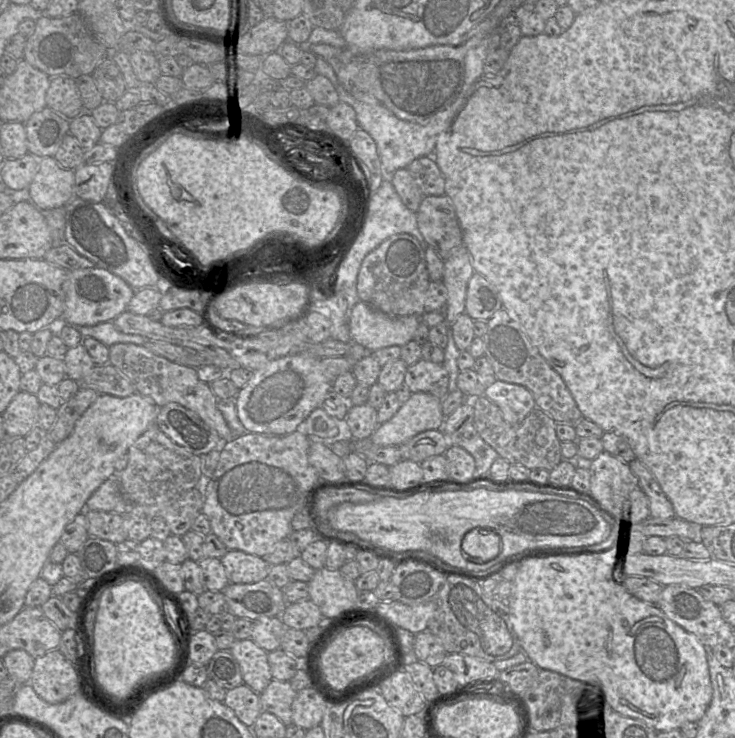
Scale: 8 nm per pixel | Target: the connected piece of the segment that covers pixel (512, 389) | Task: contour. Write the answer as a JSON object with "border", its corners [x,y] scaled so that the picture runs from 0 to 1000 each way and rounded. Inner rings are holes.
{"border":[[[675,515],[660,526],[659,537],[682,556],[684,568],[705,576],[729,553],[724,533],[710,522]]]}

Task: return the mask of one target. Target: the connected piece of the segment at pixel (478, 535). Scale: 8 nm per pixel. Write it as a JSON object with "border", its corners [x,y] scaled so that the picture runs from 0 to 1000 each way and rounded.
{"border":[[[645,715],[635,721],[627,736],[629,747],[646,763],[672,757],[680,748],[679,725],[663,715]]]}

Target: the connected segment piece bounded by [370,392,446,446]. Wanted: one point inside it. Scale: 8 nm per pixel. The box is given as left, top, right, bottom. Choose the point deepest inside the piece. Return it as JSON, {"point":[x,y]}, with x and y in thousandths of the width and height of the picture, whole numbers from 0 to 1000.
{"point":[573,558]}

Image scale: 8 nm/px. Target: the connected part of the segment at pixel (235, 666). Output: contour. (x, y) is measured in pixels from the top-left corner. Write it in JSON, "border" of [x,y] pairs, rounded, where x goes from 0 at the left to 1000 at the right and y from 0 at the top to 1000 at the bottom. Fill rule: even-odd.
{"border":[[[297,881],[280,904],[283,919],[306,935],[313,935],[331,925],[325,898],[313,881]]]}

